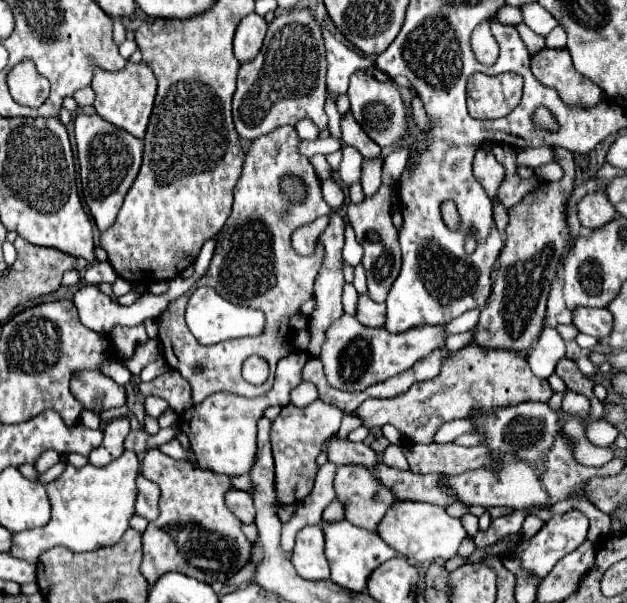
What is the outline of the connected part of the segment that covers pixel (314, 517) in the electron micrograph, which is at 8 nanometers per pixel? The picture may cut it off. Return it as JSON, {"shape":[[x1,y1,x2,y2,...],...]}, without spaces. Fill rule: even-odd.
{"shape":[[326,462,316,474,312,492,302,500,302,506,296,510,296,514,282,526,282,548,286,552,294,548,294,536,298,534,300,528,322,522,324,508,336,498,334,484,332,484,334,474,336,474,336,466]]}

